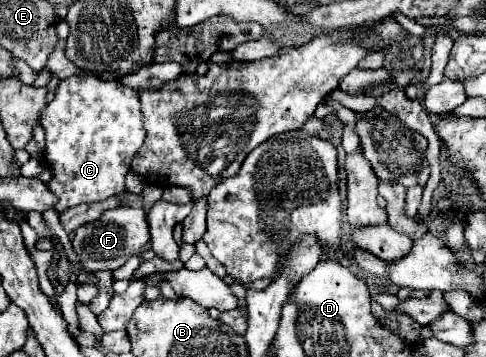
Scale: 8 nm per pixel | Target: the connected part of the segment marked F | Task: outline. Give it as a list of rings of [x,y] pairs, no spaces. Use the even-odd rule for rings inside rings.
[[[119,206],[103,212],[99,220],[83,224],[71,234],[71,244],[77,254],[77,262],[73,264],[73,272],[69,274],[69,286],[75,286],[73,282],[77,282],[77,272],[81,270],[115,270],[123,266],[129,256],[141,250],[145,242],[149,242],[149,226],[143,208]]]

